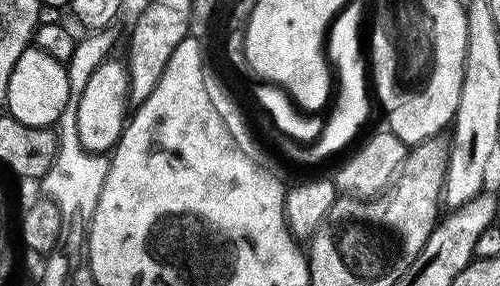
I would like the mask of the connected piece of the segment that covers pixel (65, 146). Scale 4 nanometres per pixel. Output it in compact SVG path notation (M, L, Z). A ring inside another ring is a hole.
M64 118L58 123L59 152L49 174L41 182L43 194L62 207L64 215L71 219L81 216L84 220L94 215L95 206L104 192L105 182L108 180L110 159L103 154L87 152L80 142L77 122L74 118Z

